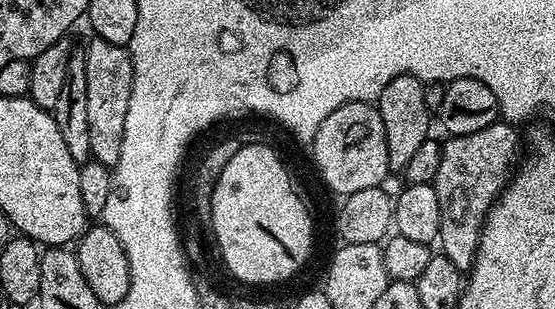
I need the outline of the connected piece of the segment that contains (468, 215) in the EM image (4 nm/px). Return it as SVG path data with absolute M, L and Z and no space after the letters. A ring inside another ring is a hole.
M505 121L488 125L488 129L476 129L476 133L452 135L442 143L440 169L436 169L434 188L440 197L440 233L437 242L442 243L441 254L456 265L456 269L469 272L478 252L478 242L490 206L498 200L520 159L518 135Z

